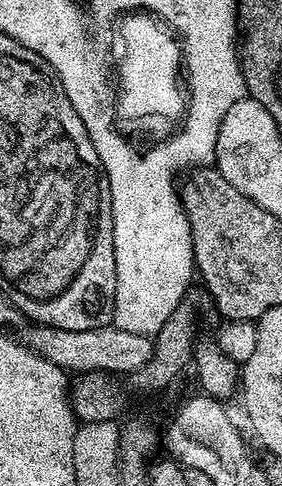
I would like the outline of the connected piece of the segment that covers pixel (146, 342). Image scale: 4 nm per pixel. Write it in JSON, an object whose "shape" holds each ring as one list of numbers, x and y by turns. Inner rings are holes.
{"shape":[[47,326,33,327,32,337,26,340,27,347,37,352,46,362,54,362,54,366,63,368,65,373,82,372,137,372,146,362,150,362,154,340,151,336,130,334,130,330,122,330,115,326,95,328,94,330,62,330]]}

